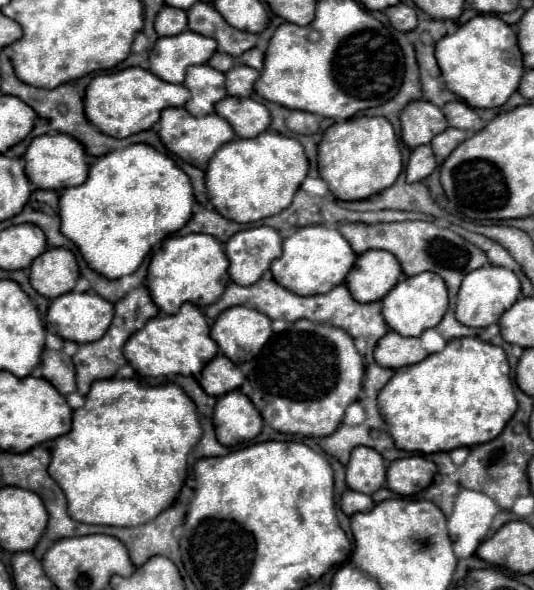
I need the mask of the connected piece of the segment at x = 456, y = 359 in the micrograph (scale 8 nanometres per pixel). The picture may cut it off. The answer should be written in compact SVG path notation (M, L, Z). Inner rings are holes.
M454 338L442 352L430 354L416 366L396 370L390 382L378 394L380 412L388 424L396 448L404 452L450 452L460 446L476 446L496 438L516 412L516 398L510 382L510 368L506 352L500 346L480 338Z

